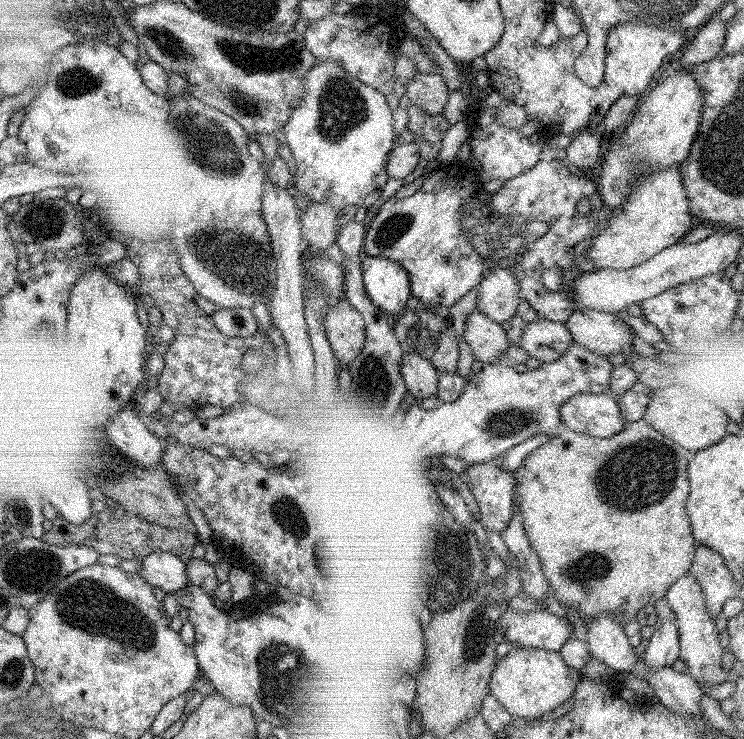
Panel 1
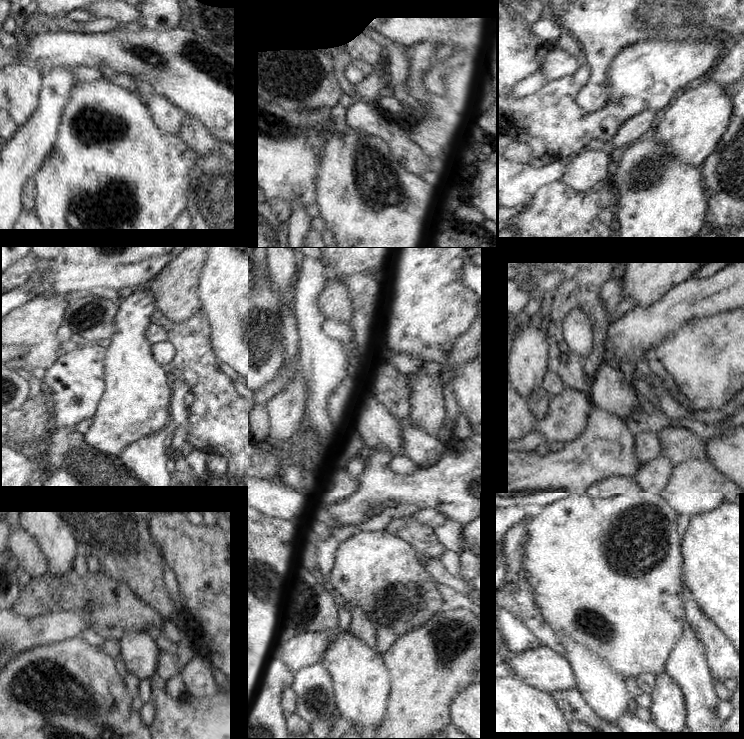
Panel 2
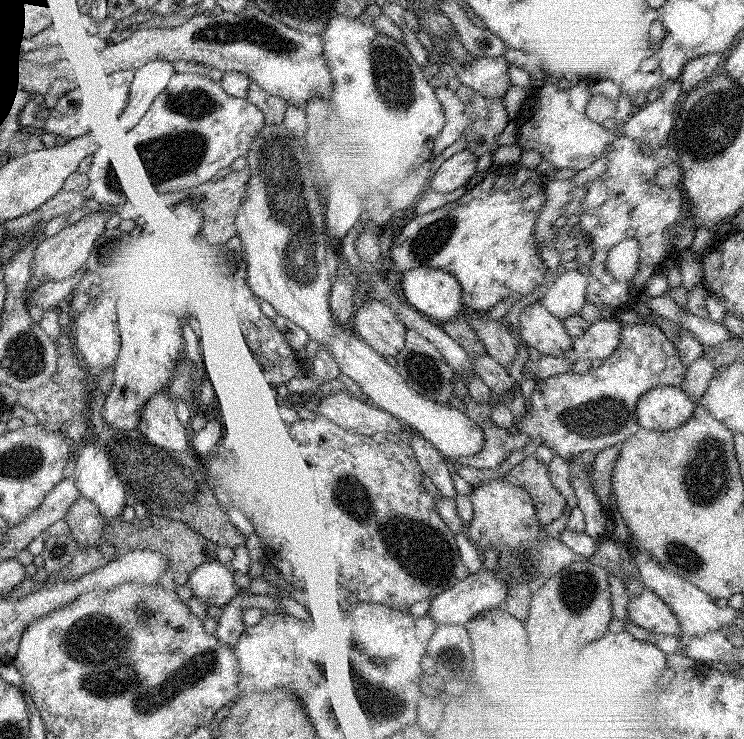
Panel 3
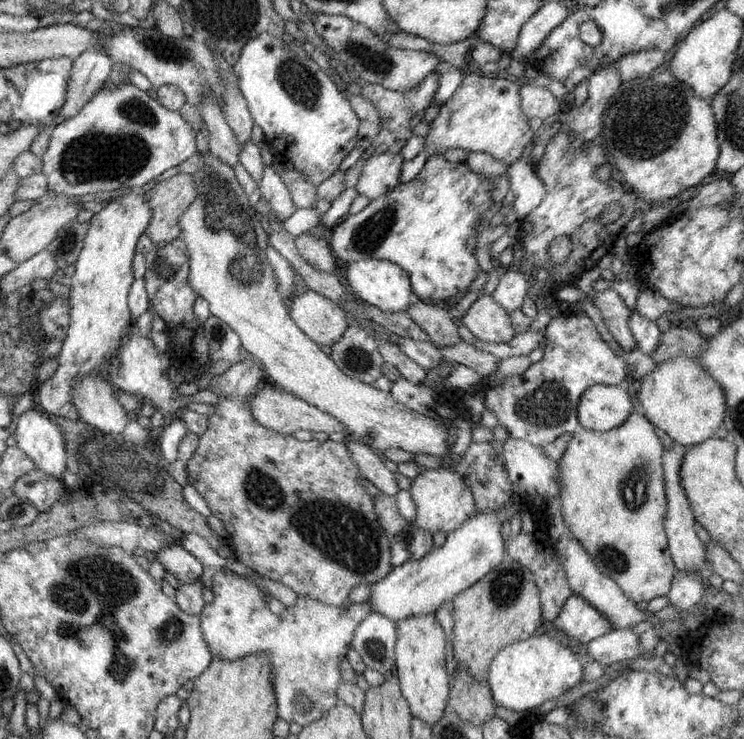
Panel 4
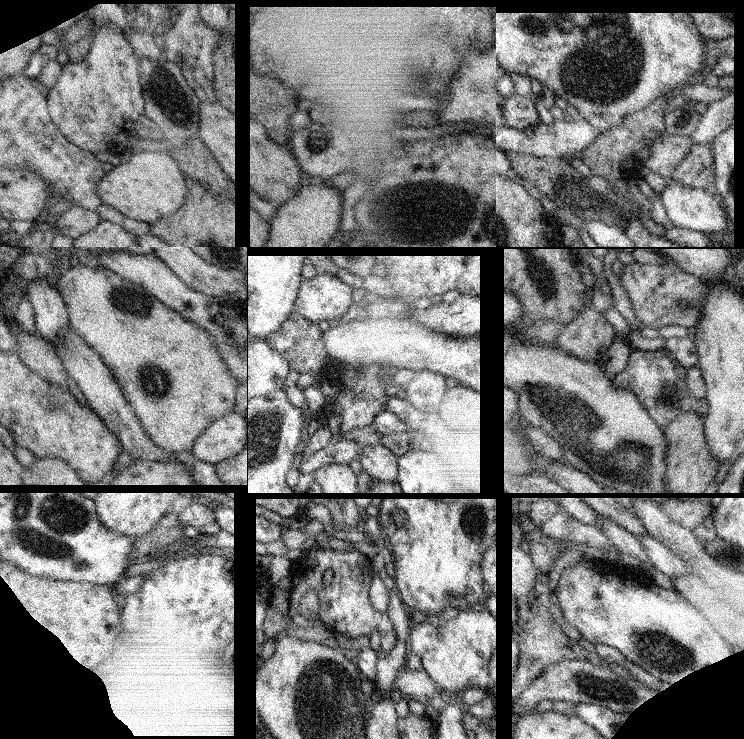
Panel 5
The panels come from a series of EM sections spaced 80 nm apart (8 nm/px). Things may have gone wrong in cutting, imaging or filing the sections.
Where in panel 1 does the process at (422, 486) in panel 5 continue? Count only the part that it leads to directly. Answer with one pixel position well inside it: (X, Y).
(389, 286)

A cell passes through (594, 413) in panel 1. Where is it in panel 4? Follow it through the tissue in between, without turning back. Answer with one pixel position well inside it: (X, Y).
(603, 407)

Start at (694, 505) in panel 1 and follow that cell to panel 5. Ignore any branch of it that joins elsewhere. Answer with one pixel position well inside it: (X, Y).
(35, 415)

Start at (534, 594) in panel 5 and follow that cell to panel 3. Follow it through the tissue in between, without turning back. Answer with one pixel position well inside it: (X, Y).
(487, 121)

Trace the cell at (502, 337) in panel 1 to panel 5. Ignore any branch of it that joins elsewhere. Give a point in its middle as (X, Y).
(338, 483)

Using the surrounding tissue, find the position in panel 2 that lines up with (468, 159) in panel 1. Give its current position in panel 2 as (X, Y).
(469, 218)

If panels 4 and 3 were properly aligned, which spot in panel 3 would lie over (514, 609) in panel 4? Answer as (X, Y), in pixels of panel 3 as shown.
(591, 603)

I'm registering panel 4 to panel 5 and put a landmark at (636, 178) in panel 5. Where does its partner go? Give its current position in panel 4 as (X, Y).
(85, 478)

